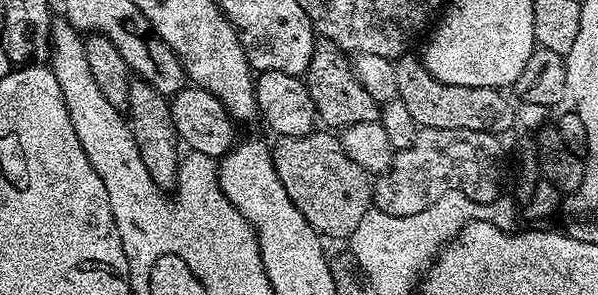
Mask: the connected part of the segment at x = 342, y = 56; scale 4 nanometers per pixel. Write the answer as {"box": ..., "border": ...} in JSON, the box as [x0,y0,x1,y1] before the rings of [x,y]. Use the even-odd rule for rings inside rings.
{"box":[302,38,378,129],"border":[[[317,38],[314,53],[310,57],[310,65],[302,78],[304,84],[308,86],[310,101],[314,101],[316,106],[319,122],[325,128],[343,129],[359,123],[377,122],[378,104],[358,81],[349,56],[341,51],[338,45],[334,45],[334,41]]]}

